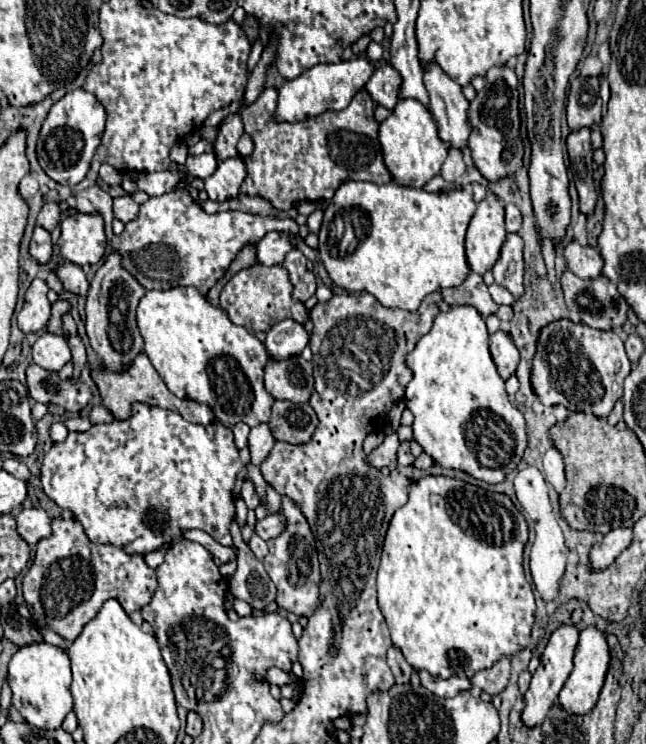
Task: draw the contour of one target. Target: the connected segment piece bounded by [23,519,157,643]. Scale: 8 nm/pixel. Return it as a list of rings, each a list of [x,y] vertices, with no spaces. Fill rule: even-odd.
[[[53,519],[51,529],[51,537],[37,543],[35,561],[23,577],[23,597],[31,615],[37,621],[51,621],[51,629],[67,643],[79,637],[83,627],[99,613],[107,599],[117,599],[127,613],[139,611],[151,601],[157,589],[157,575],[155,569],[145,563],[143,555],[129,555],[121,547],[89,541],[77,519]],[[45,615],[63,617],[49,619]]]

